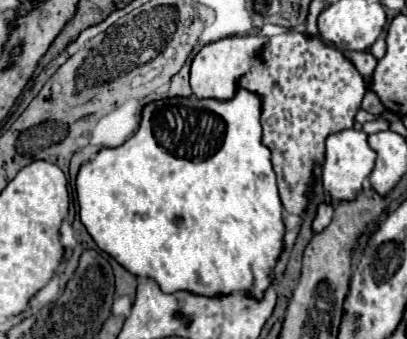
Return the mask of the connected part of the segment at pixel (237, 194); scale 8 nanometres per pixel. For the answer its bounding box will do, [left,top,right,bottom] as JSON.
[76,86,284,296]

